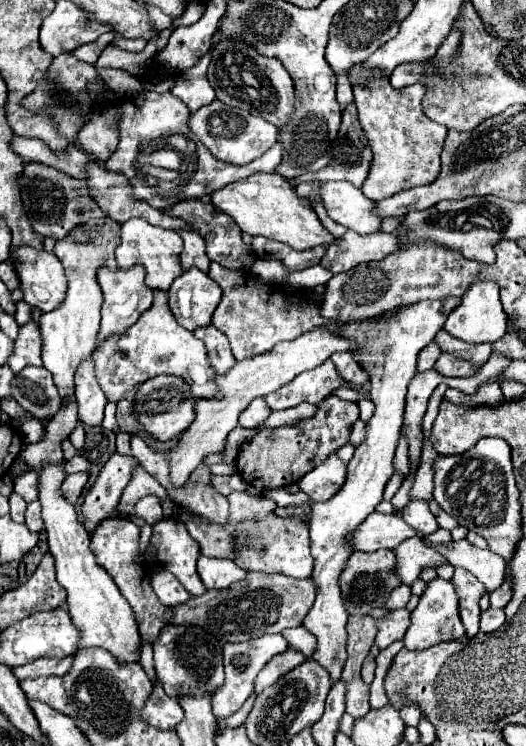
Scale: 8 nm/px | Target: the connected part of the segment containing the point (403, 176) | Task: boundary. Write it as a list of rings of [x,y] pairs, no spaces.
[[[376,74],[368,86],[354,86],[354,104],[358,108],[358,122],[372,146],[374,160],[370,174],[362,186],[364,196],[378,202],[414,186],[432,184],[440,174],[440,152],[448,128],[430,120],[422,110],[426,88],[412,84],[394,90],[388,78]]]

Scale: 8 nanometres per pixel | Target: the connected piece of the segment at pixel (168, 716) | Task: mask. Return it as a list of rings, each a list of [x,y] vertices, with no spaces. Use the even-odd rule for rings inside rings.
[[[156,684],[150,698],[144,704],[142,718],[146,718],[146,722],[158,730],[174,730],[178,722],[182,722],[184,710],[176,698],[166,696],[162,686]]]

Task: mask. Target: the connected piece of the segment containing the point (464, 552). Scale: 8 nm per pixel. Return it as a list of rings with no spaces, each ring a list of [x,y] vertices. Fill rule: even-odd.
[[[466,540],[452,542],[450,546],[440,544],[436,548],[448,558],[448,562],[452,566],[472,572],[488,588],[488,592],[496,590],[504,582],[506,562],[502,556],[498,556],[490,550],[476,548],[476,546],[468,544]]]

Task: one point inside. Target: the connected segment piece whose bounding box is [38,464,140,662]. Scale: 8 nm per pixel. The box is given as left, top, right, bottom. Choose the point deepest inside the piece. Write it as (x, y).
(94, 602)

